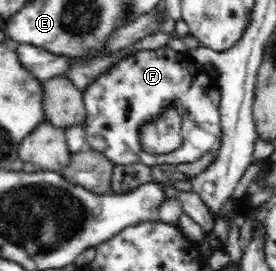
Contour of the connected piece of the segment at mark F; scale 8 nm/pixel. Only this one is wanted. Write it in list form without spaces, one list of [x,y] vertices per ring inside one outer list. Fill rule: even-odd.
[[[168,45],[138,51],[120,60],[112,71],[100,75],[83,93],[86,108],[83,127],[89,148],[103,153],[114,165],[179,165],[195,162],[221,146],[218,79],[211,77],[203,66],[198,67],[187,52],[175,51]],[[171,102],[182,114],[182,145],[169,154],[145,153],[139,143],[139,128],[145,120],[159,118]]]

